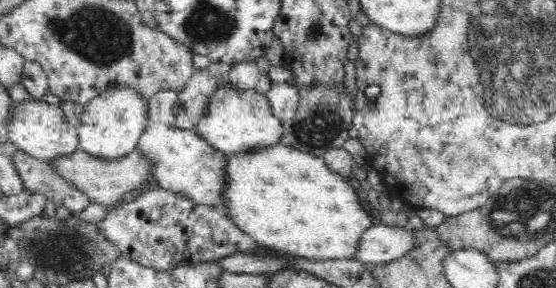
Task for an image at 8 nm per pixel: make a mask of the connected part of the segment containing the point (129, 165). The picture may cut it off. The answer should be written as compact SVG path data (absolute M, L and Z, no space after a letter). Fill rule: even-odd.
M138 148L120 159L103 159L80 150L68 158L55 161L54 164L50 161L50 165L53 165L67 181L75 183L80 190L84 190L86 194L90 195L93 203L99 205L112 205L112 203L121 202L122 195L128 191L150 190L155 178L153 159L143 149Z

